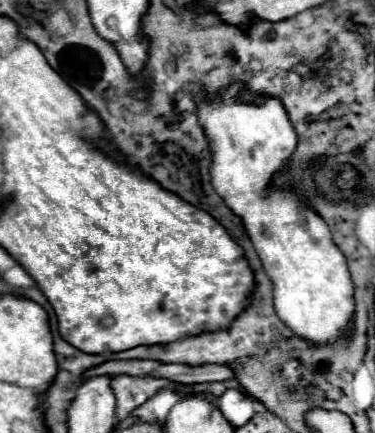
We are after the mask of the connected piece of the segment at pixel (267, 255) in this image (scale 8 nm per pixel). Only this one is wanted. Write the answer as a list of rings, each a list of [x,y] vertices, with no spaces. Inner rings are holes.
[[[235,81],[225,87],[219,95],[207,97],[205,93],[195,93],[199,123],[205,129],[205,137],[209,141],[211,151],[211,183],[215,191],[225,199],[225,203],[243,219],[249,239],[263,263],[265,273],[273,283],[273,305],[279,319],[301,339],[311,341],[315,347],[335,343],[353,335],[353,315],[355,315],[355,299],[353,299],[353,283],[347,271],[347,263],[343,253],[331,239],[331,231],[327,223],[313,213],[293,191],[289,189],[269,189],[267,183],[271,175],[285,165],[297,145],[295,129],[287,117],[287,111],[277,97],[261,95],[261,103],[241,101],[241,93],[245,91],[245,83]]]

